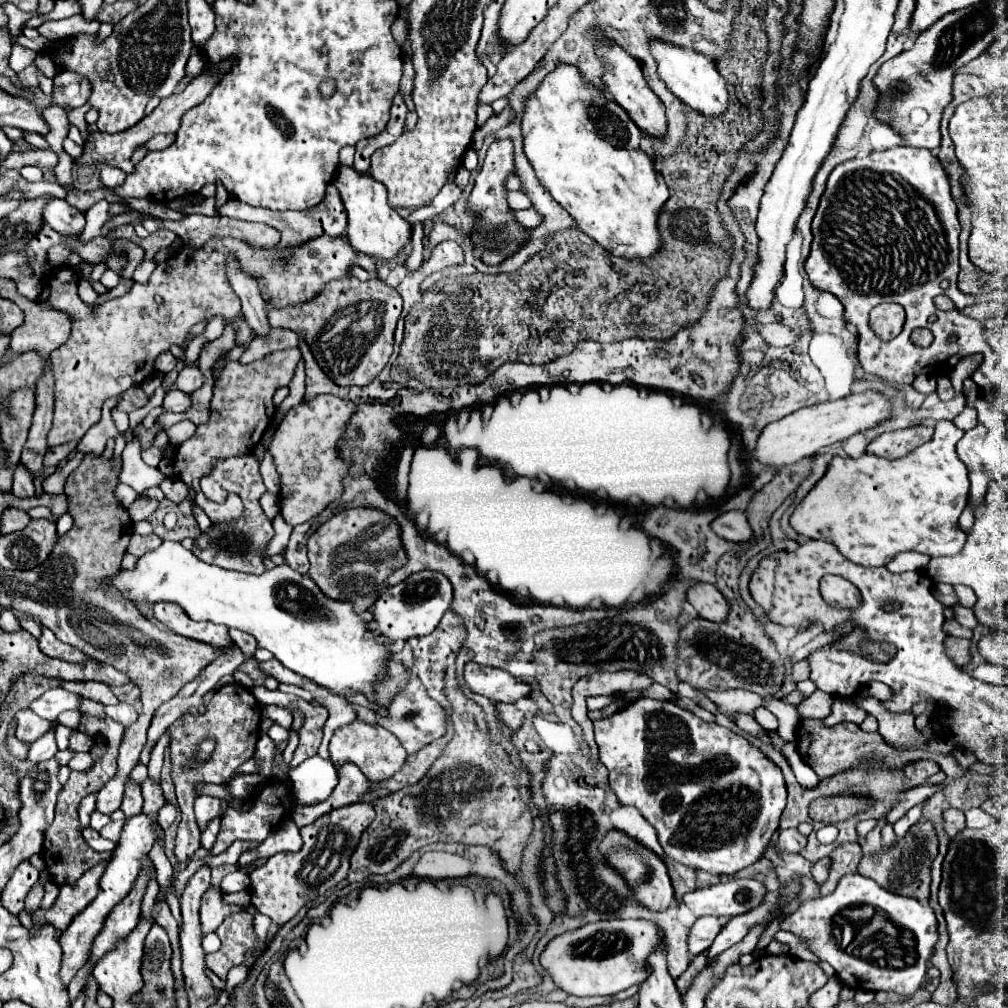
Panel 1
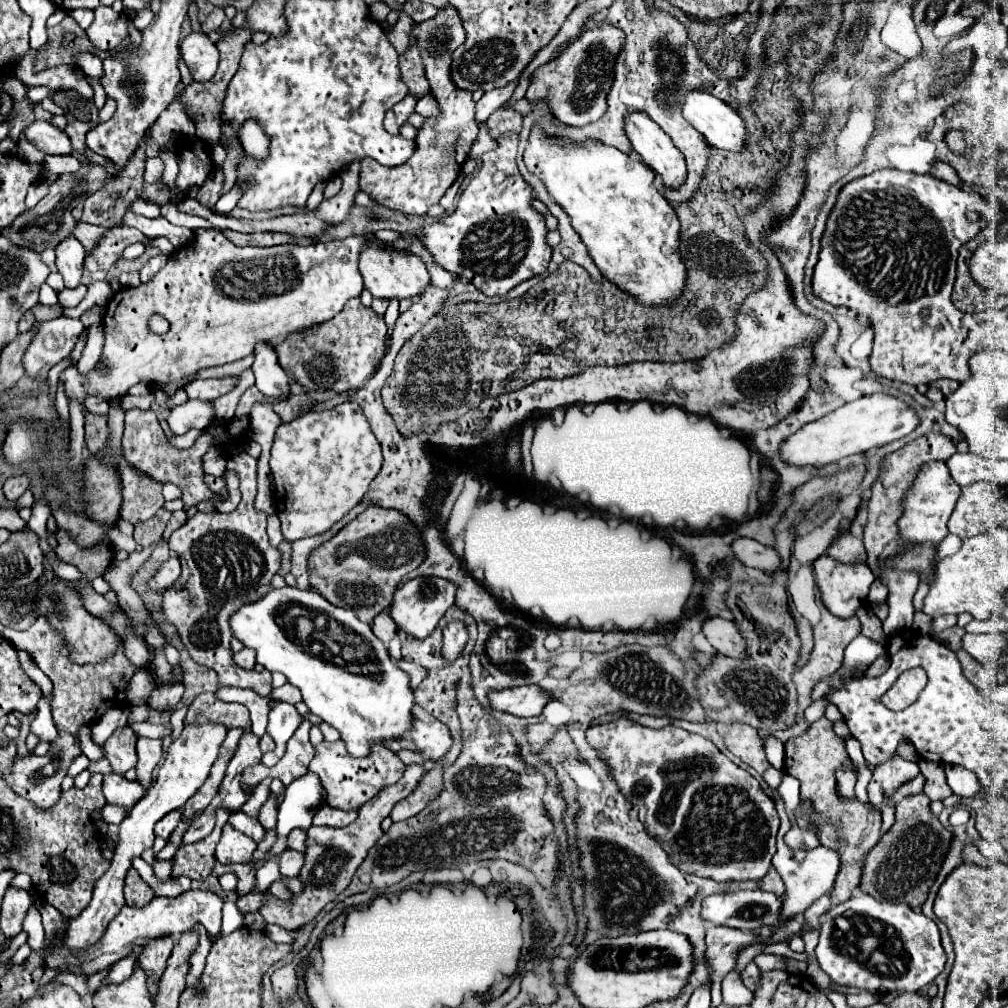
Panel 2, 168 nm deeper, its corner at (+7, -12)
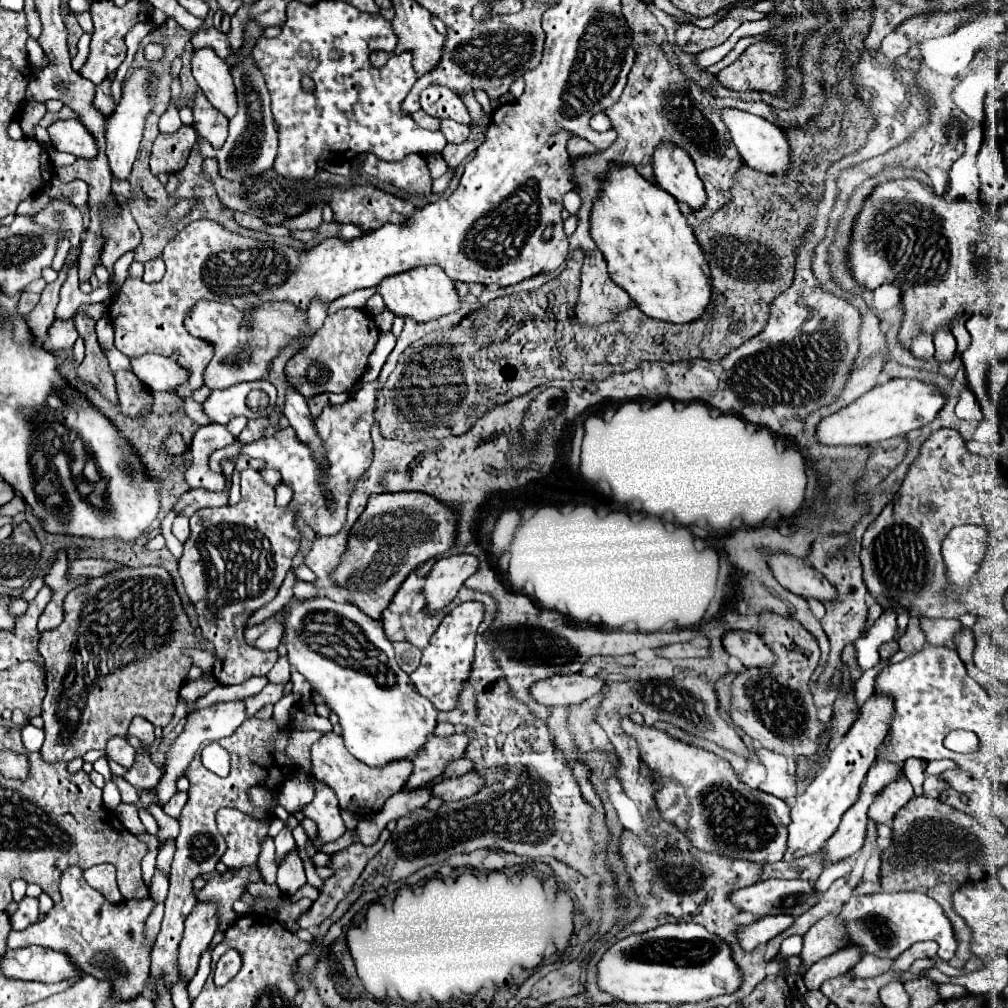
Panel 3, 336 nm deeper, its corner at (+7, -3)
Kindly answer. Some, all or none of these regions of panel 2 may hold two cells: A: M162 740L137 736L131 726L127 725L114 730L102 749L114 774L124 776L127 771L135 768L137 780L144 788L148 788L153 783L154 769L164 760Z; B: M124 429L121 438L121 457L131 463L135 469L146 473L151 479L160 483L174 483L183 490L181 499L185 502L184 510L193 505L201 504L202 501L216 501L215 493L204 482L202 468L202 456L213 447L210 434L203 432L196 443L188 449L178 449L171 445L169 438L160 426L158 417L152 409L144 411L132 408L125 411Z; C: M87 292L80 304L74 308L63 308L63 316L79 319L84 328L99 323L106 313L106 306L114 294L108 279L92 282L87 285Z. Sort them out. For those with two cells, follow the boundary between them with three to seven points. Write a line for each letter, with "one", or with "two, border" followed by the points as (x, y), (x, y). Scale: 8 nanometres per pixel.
A: two, border (138, 736), (135, 742), (135, 767)
B: one
C: two, border (105, 306), (95, 304), (88, 308), (79, 318)

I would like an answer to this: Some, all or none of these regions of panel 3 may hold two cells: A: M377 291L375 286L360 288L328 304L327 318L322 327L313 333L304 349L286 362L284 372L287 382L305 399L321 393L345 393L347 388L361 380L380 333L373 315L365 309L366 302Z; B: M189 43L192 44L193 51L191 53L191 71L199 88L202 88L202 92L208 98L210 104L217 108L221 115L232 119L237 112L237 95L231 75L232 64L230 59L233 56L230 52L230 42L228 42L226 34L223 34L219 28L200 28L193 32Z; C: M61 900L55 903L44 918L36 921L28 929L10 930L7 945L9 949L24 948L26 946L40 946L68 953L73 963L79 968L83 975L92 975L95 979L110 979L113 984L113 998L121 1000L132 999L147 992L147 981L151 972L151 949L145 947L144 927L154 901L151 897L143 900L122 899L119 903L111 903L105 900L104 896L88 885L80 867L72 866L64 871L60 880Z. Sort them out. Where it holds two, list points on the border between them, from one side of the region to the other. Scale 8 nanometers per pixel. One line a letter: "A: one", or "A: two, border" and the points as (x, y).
A: two, border (364, 308), (355, 306), (340, 307), (333, 314), (327, 316)
B: two, border (192, 50), (198, 47), (210, 46), (223, 59), (229, 60)
C: one

